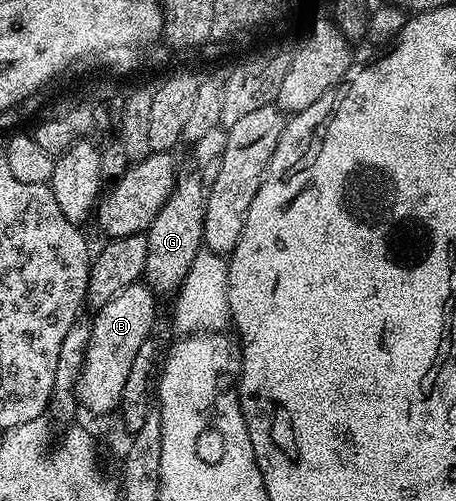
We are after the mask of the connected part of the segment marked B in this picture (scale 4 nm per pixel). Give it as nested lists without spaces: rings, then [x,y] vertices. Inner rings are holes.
[[[136,284],[125,288],[113,300],[94,311],[91,322],[89,344],[85,348],[85,360],[75,385],[75,396],[80,407],[91,414],[107,414],[118,411],[121,392],[125,392],[125,380],[133,369],[133,360],[141,344],[152,337],[151,329],[155,326],[156,295],[150,286]]]

